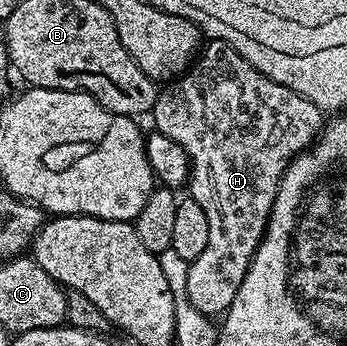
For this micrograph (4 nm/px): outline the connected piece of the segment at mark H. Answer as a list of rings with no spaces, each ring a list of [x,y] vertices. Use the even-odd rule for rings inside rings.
[[[210,40],[193,64],[158,92],[151,110],[156,132],[175,139],[189,156],[188,196],[207,215],[207,247],[199,259],[189,262],[187,291],[190,303],[206,315],[224,314],[231,307],[255,251],[265,234],[269,216],[279,191],[279,183],[293,160],[304,153],[323,128],[323,110],[303,95],[267,79],[235,47],[226,41]]]

